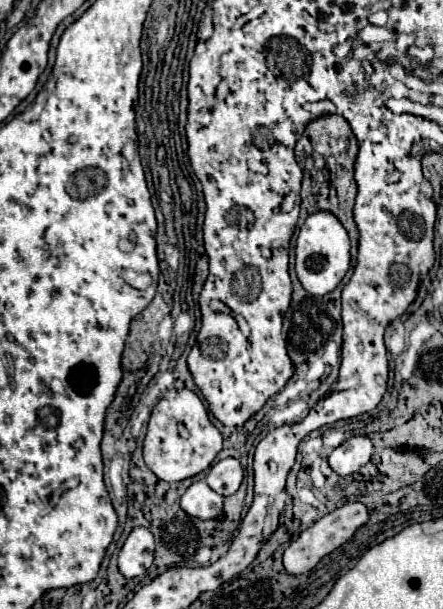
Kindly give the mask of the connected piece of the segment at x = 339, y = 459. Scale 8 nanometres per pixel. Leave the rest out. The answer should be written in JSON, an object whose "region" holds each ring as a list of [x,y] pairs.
{"region":[[[355,435],[347,439],[343,445],[333,449],[329,455],[329,465],[339,475],[351,475],[359,471],[373,455],[373,443],[365,435]]]}

